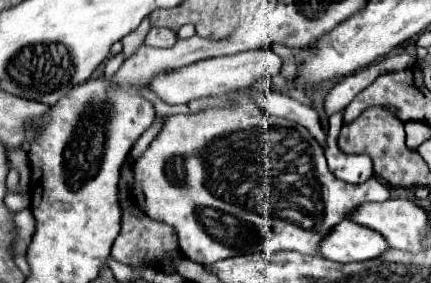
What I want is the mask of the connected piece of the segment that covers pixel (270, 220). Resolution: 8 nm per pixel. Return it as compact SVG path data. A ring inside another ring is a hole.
M249 98L235 100L231 108L169 116L161 134L135 162L133 198L143 204L149 218L173 226L179 236L181 252L199 264L253 252L275 254L281 250L321 256L319 244L337 222L343 222L361 202L385 202L389 196L391 188L381 184L375 176L363 184L347 184L335 178L327 168L323 146L303 126L275 116L269 118L253 100L249 102Z

